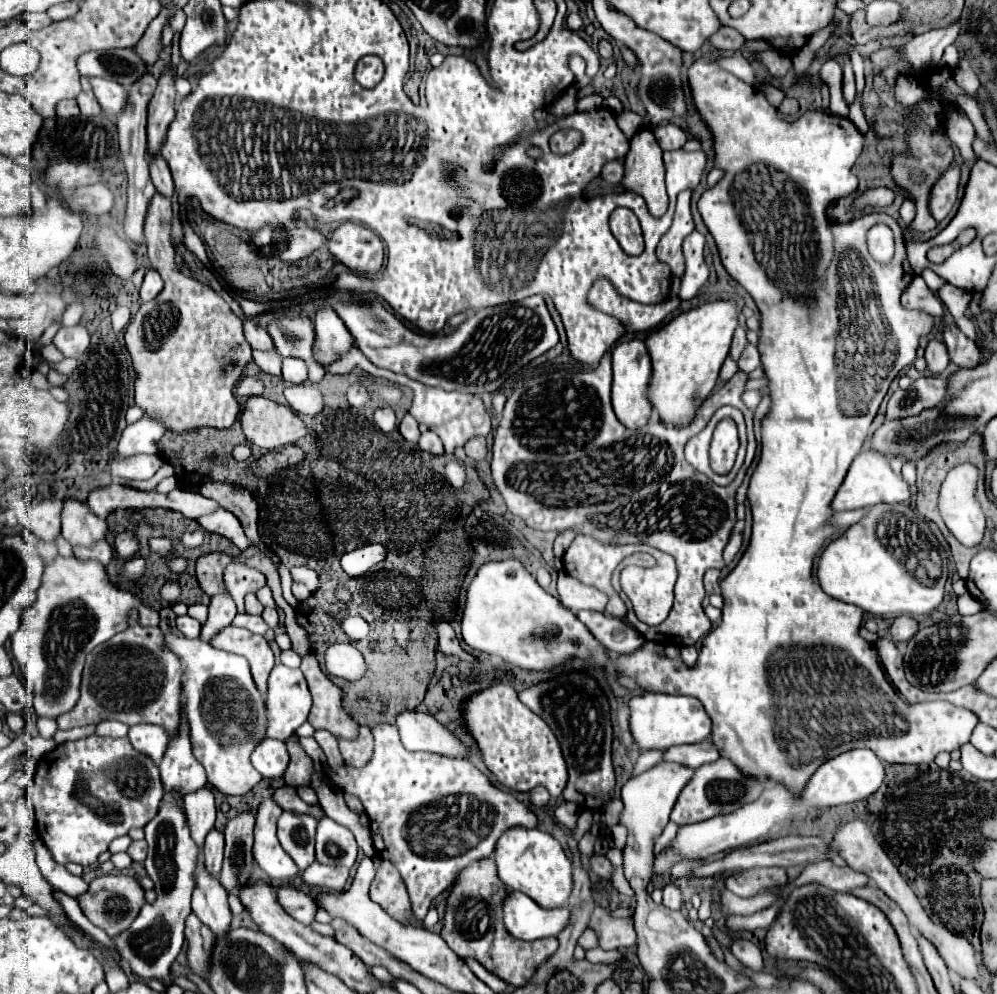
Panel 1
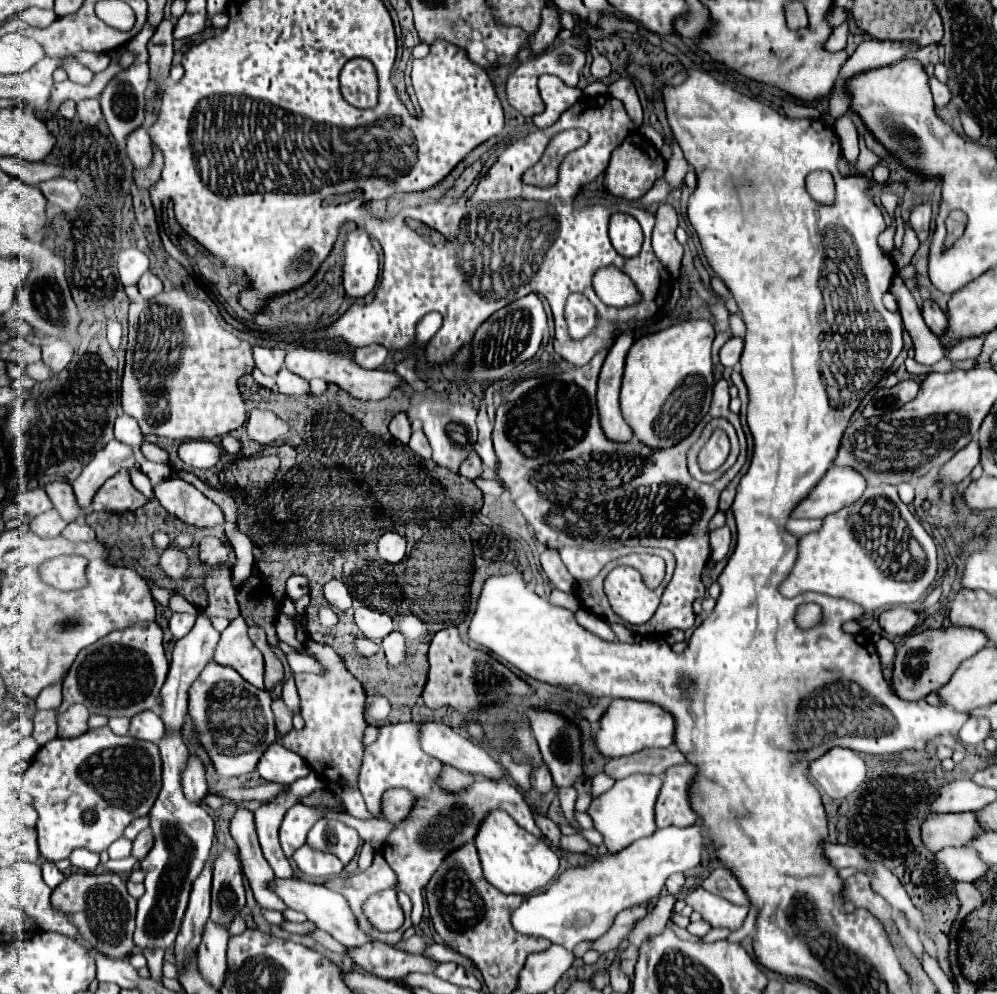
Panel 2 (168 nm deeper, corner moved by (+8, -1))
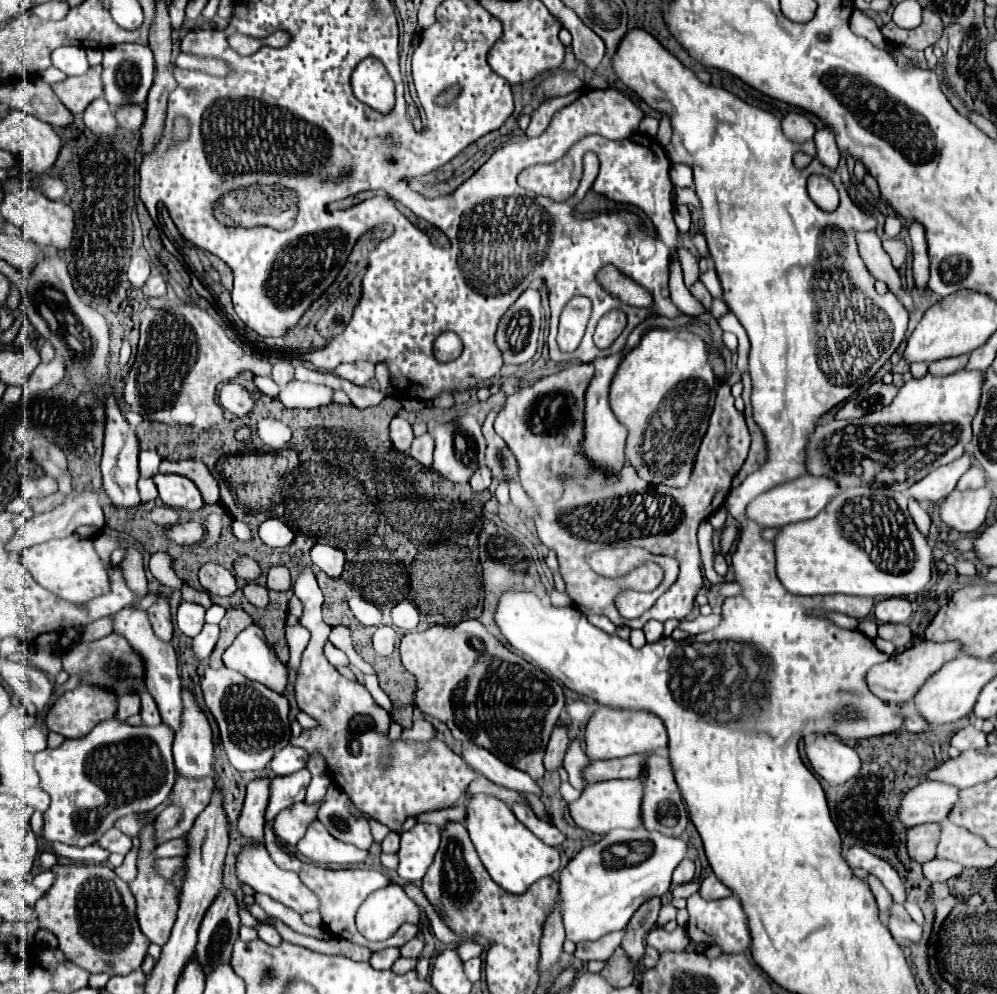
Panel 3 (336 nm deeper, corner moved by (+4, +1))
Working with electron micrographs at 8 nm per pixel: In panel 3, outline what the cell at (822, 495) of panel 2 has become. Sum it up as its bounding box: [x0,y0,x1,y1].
[745,475,839,527]

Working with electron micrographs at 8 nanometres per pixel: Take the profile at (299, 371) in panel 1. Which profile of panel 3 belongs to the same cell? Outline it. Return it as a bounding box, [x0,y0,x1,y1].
[277,381,333,409]

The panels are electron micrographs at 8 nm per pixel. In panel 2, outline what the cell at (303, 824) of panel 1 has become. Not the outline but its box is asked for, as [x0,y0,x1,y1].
[279,803,321,859]

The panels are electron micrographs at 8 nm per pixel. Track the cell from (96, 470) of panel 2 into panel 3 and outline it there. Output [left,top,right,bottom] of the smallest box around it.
[5,491,105,553]

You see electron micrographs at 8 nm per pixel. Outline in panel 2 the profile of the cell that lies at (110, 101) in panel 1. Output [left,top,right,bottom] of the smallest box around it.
[61,57,93,85]

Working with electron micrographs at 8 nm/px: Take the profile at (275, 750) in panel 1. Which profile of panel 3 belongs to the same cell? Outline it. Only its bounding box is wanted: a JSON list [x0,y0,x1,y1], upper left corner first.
[271,745,309,775]

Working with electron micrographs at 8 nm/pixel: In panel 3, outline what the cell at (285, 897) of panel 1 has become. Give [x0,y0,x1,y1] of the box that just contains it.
[239,777,269,841]

